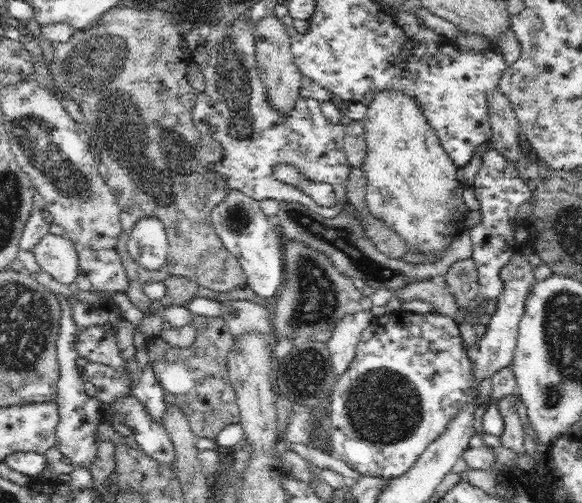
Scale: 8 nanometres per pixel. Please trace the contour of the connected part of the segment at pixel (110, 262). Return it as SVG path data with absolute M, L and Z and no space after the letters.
M76 246L78 276L73 287L90 292L125 292L129 280L115 249L96 251Z

